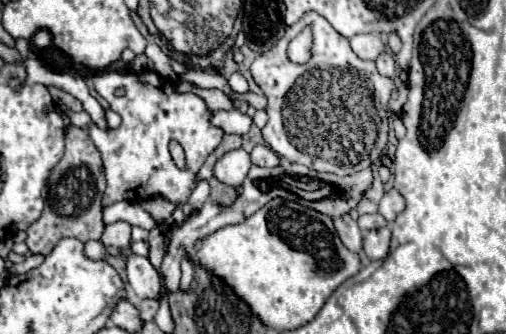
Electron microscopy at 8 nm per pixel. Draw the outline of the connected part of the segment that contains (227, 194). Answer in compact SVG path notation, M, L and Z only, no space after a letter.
M211 178L211 196L221 204L229 204L229 202L233 202L233 198L237 198L237 190Z

